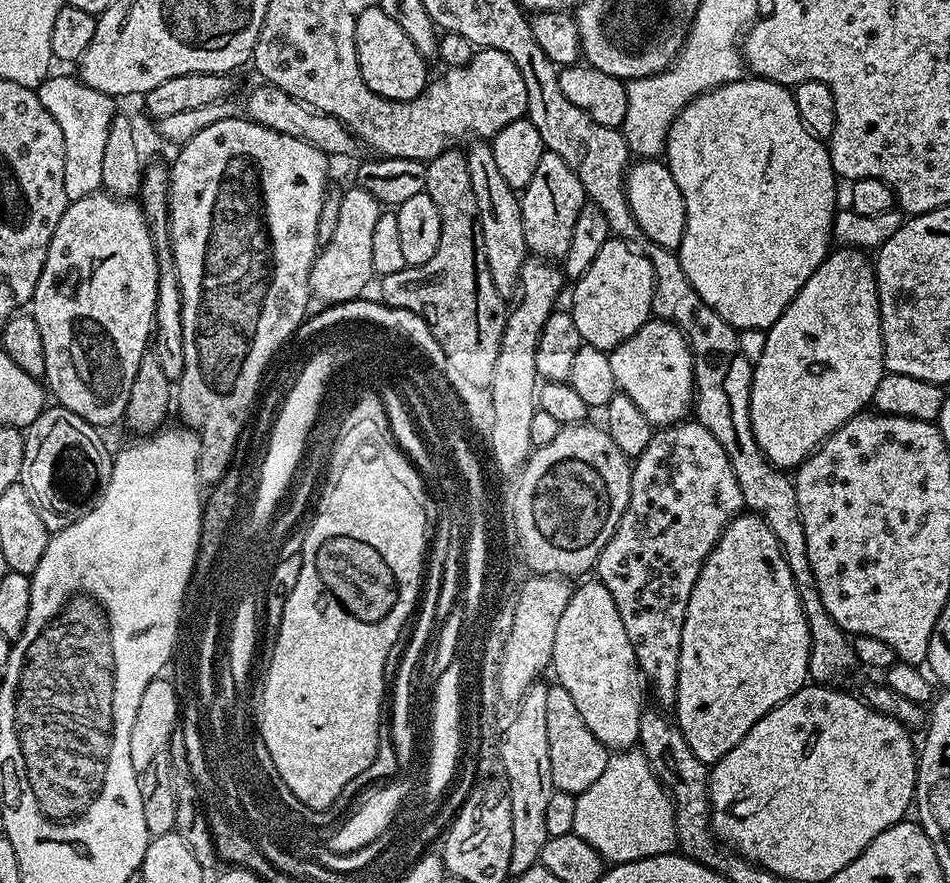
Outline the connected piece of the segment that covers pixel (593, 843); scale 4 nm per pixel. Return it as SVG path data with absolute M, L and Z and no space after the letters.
M620 750L609 755L598 782L576 796L571 833L582 838L609 865L654 858L677 847L672 798L652 773L640 750Z

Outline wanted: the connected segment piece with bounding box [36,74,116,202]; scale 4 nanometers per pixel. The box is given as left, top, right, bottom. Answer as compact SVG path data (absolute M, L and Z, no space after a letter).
M49 75L36 89L39 101L51 116L58 122L63 134L63 145L66 146L66 166L63 168L68 200L89 196L101 189L103 151L106 150L106 139L109 126L116 115L115 99L102 94L82 83L77 77Z

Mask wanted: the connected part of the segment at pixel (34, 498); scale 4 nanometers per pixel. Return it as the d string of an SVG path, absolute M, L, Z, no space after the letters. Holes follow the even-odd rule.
M48 406L37 416L40 417L26 428L19 483L30 494L30 502L34 502L34 510L38 510L42 522L46 522L49 533L61 532L66 526L78 522L78 518L85 516L100 501L104 488L110 482L113 457L110 452L108 456L104 449L104 444L96 433L99 431L93 425L85 424L82 418L78 418L78 414L59 406ZM44 428L52 429L44 436Z

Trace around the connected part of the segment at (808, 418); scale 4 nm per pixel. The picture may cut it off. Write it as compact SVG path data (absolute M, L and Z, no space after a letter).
M847 246L829 251L818 270L806 278L806 286L786 306L782 318L763 336L764 345L752 370L750 422L764 457L775 468L795 470L834 430L871 405L874 390L878 390L878 382L886 374L876 270L869 253Z

